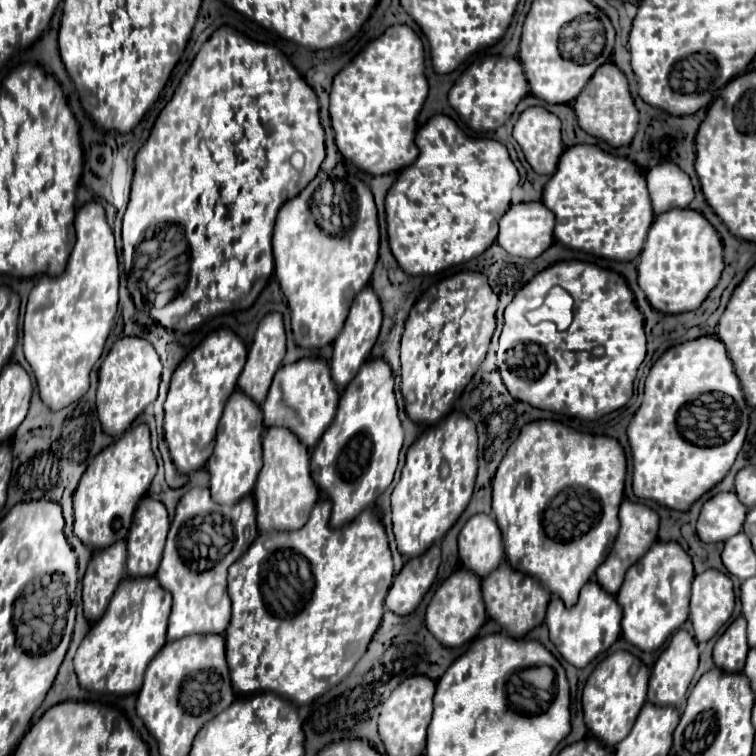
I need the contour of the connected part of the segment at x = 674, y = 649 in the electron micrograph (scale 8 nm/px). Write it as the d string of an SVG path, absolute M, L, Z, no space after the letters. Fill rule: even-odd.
M678 630L654 664L648 702L656 706L676 706L686 696L698 668L698 656L698 646L692 634Z

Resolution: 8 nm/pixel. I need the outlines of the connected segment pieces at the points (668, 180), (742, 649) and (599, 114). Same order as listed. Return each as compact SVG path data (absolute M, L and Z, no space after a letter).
M658 164L646 174L654 214L668 212L672 208L686 208L694 200L694 188L676 164Z
M736 618L714 644L714 664L724 672L742 672L748 654L746 620Z
M612 62L600 66L594 72L590 82L584 86L580 96L574 100L572 108L576 110L580 128L598 140L604 140L612 148L628 146L634 134L638 132L638 110L630 96L626 76Z

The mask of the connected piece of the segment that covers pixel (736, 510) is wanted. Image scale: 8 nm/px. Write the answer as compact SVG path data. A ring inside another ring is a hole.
M720 492L710 498L698 518L698 536L702 542L726 542L734 534L742 532L742 524L748 508L736 500L734 492Z

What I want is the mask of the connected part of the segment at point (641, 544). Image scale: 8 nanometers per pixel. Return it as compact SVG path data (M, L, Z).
M624 500L622 506L620 506L620 534L616 538L616 544L614 544L614 552L608 556L608 560L604 564L600 564L600 568L596 570L596 580L598 584L610 592L610 594L616 594L624 582L624 574L626 570L638 562L646 552L648 548L656 542L658 538L658 514L644 506L644 504L634 504L630 500Z

